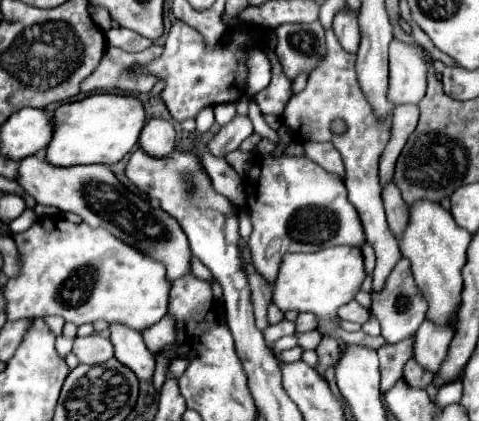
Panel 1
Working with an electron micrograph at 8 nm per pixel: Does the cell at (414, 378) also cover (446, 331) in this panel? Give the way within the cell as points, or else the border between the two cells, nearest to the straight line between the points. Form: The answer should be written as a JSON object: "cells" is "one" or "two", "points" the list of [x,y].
{"cells":"two","points":[[413,357],[414,360],[416,360],[416,362],[420,364],[420,366],[423,366],[427,371],[430,371],[432,374]]}

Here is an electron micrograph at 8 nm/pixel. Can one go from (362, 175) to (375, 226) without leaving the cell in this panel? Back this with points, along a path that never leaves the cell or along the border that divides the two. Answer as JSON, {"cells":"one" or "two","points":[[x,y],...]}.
{"cells":"one","points":[[368,201]]}

